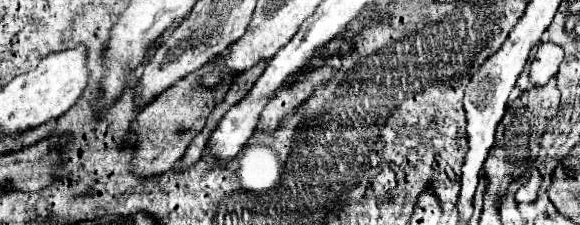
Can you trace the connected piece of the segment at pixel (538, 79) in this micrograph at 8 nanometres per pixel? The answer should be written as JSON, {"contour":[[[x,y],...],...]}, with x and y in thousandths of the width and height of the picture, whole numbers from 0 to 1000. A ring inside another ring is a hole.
{"contour":[[[936,182],[912,289],[912,369],[919,387],[940,378],[960,324],[967,271],[971,271],[971,218],[957,191]]]}

